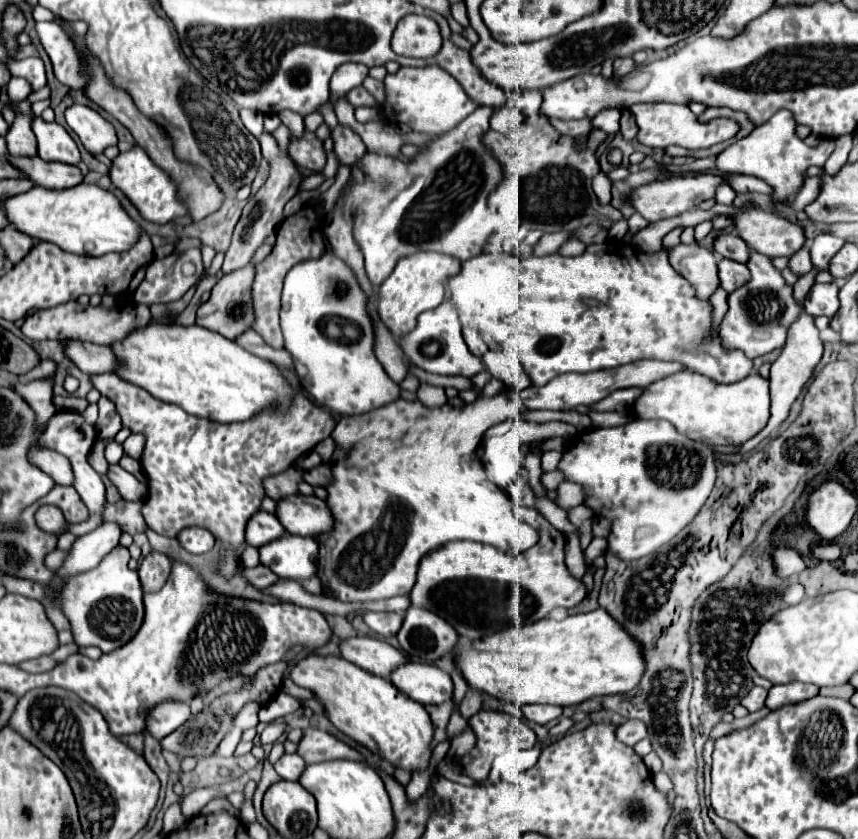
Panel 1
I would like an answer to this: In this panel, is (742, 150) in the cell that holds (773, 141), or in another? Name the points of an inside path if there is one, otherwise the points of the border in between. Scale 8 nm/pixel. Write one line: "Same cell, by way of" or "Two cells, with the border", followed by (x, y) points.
Same cell, by way of (758, 148)

